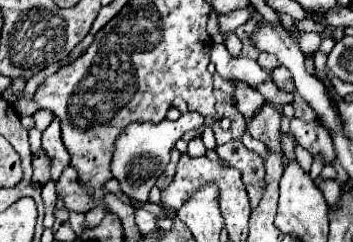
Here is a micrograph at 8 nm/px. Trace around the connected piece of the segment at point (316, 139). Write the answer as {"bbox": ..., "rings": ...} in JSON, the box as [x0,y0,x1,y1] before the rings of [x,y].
{"bbox":[291,120,335,162],"rings":[[[291,120],[291,132],[295,134],[295,138],[301,142],[301,146],[305,146],[311,156],[315,154],[323,154],[325,162],[333,162],[335,160],[335,152],[333,152],[333,142],[329,140],[329,132],[319,124],[319,122],[305,122],[305,120]]]}

